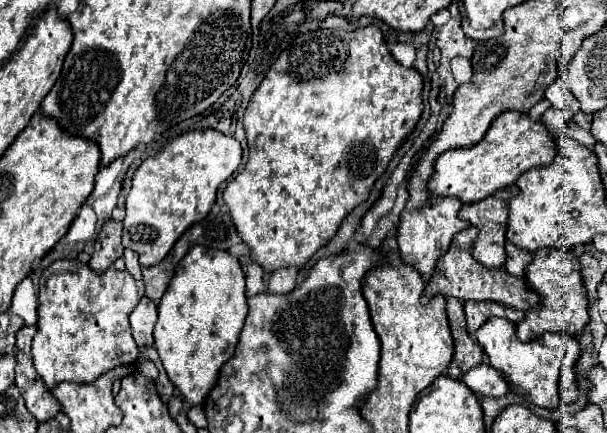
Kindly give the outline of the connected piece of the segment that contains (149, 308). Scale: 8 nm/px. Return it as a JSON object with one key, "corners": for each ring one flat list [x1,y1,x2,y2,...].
{"corners":[[141,298,141,302,135,306,135,310,129,314,133,338,139,348,151,348,153,346,153,328,157,322,157,304,149,298]]}

